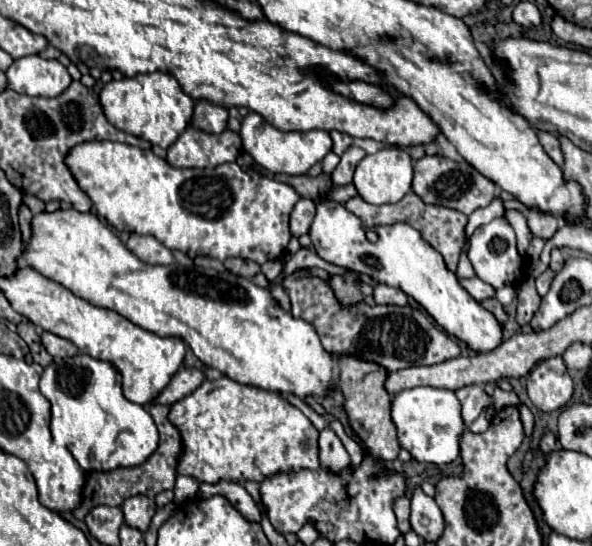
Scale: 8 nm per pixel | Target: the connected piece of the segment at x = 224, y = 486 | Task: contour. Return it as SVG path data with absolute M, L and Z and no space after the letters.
M219 480L215 484L201 484L201 488L199 488L199 496L201 498L209 498L209 496L215 496L215 494L225 496L247 520L257 520L257 522L261 520L257 504L253 502L249 492L239 482Z

